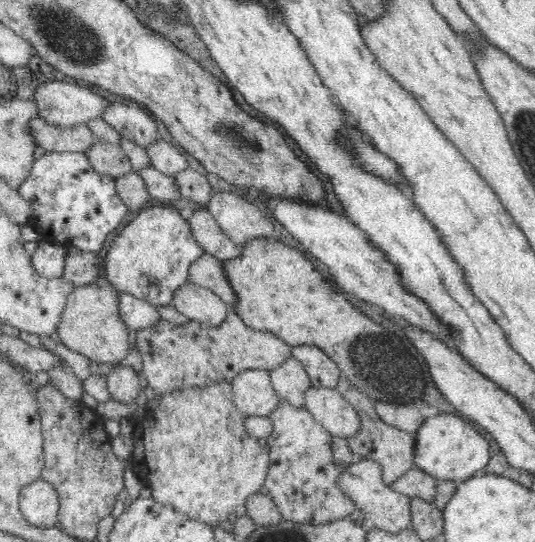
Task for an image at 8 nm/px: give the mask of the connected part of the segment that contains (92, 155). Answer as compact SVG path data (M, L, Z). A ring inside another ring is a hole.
M96 141L84 154L92 169L102 175L117 178L134 171L129 157L119 145Z

